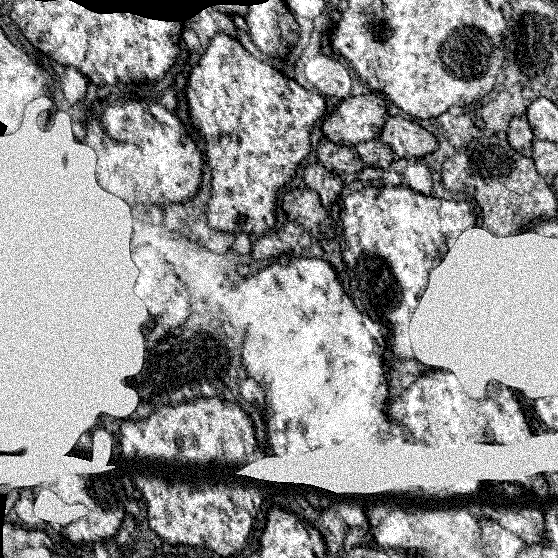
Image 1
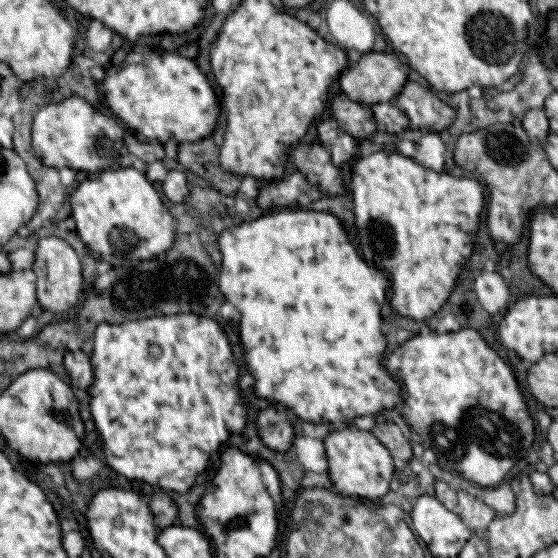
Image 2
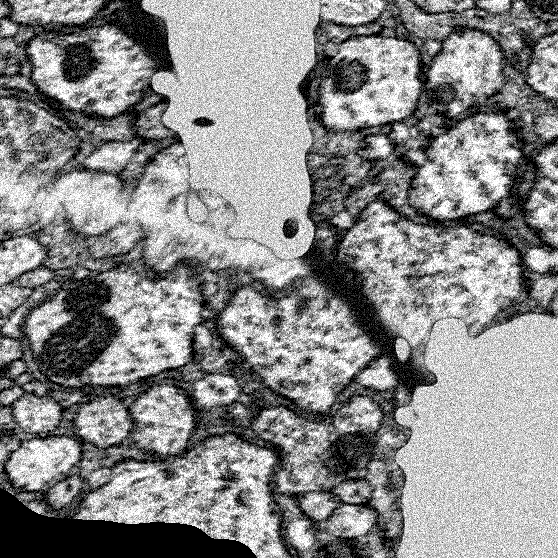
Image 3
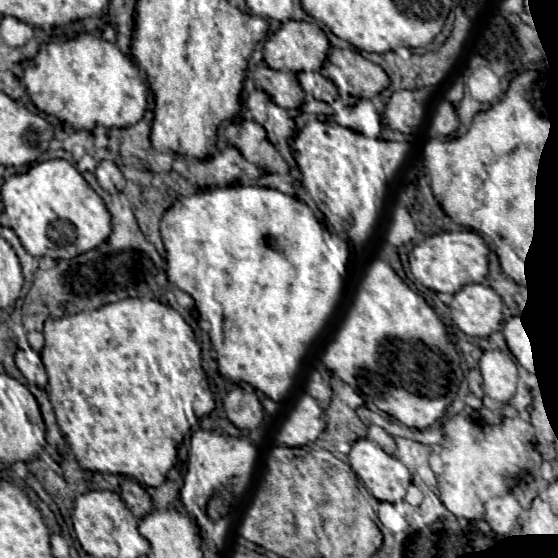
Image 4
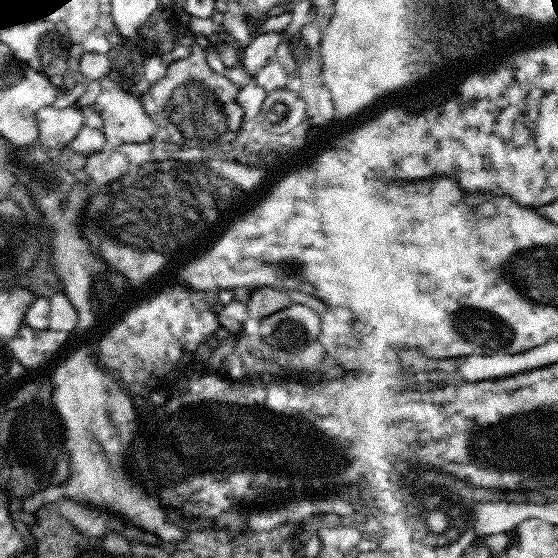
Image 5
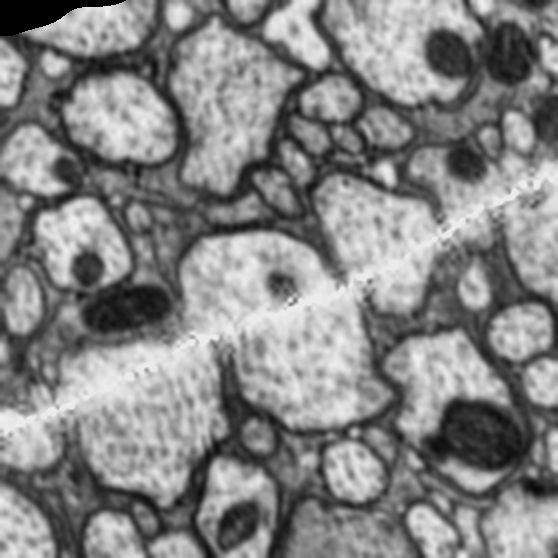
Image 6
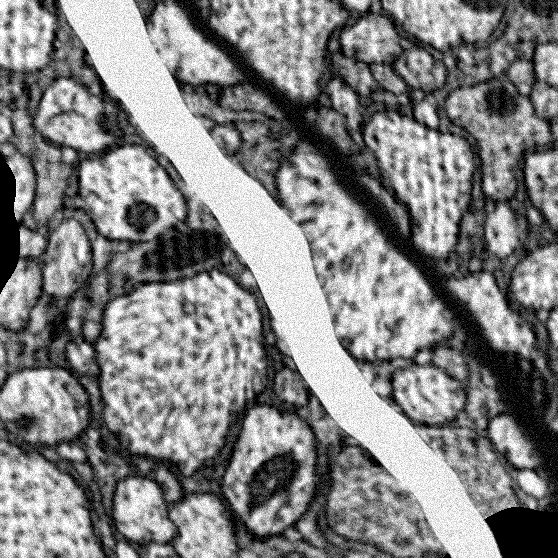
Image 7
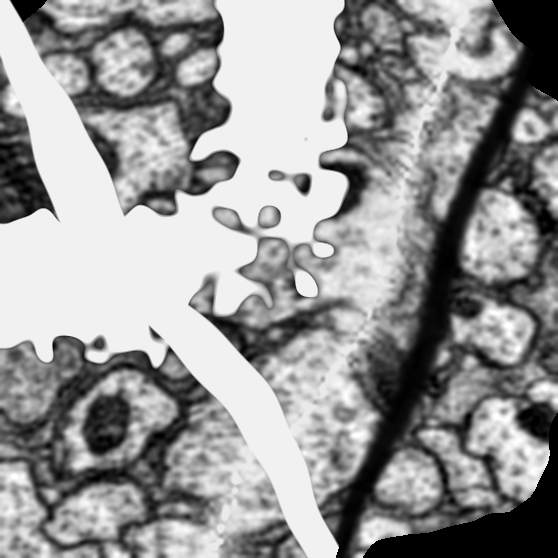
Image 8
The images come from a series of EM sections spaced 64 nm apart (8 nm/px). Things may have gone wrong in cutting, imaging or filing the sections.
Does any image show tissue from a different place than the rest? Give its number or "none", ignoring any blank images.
5

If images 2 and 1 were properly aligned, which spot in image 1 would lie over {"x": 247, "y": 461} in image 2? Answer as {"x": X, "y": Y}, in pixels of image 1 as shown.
{"x": 291, "y": 518}

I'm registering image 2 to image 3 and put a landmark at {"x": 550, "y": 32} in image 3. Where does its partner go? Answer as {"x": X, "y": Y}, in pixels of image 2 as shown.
{"x": 10, "y": 69}

